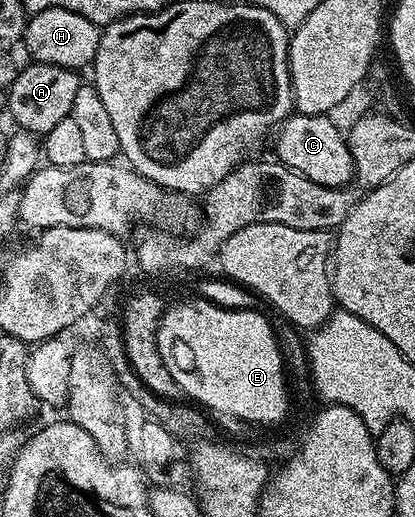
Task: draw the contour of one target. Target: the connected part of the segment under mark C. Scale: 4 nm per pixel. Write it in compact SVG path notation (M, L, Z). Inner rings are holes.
M328 114L289 115L280 126L276 127L277 154L276 161L287 168L307 176L307 180L315 180L315 184L323 184L327 188L339 188L350 185L354 181L356 164L353 162L351 148L346 135L331 122Z

